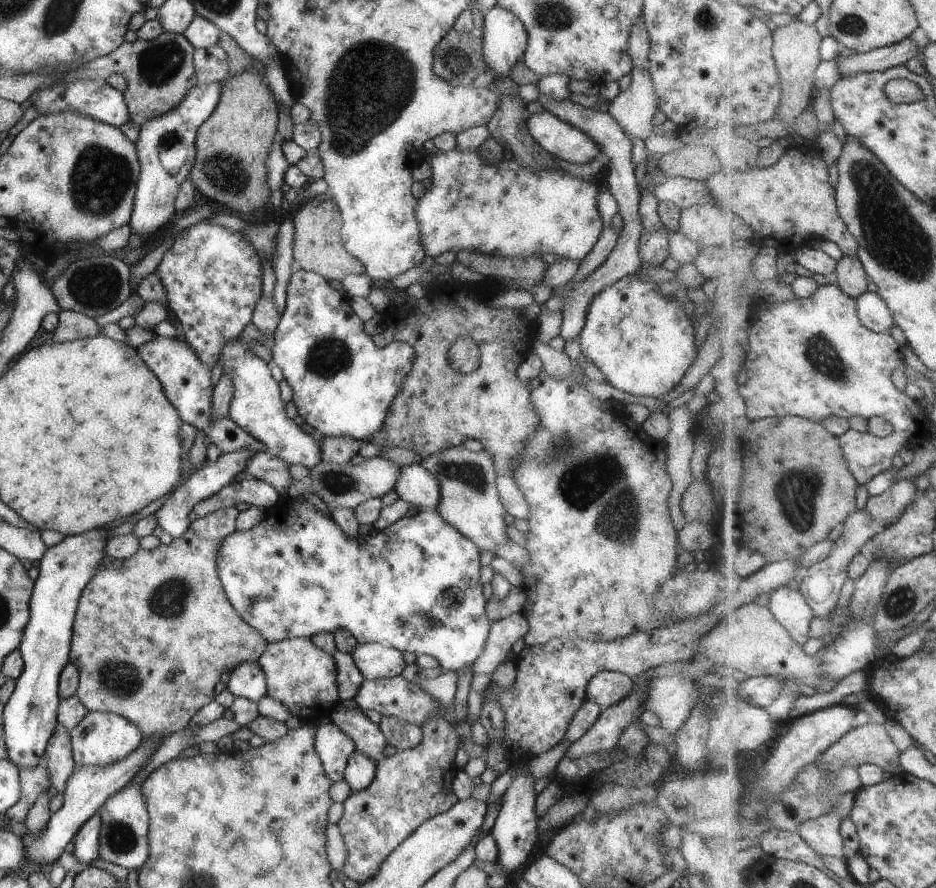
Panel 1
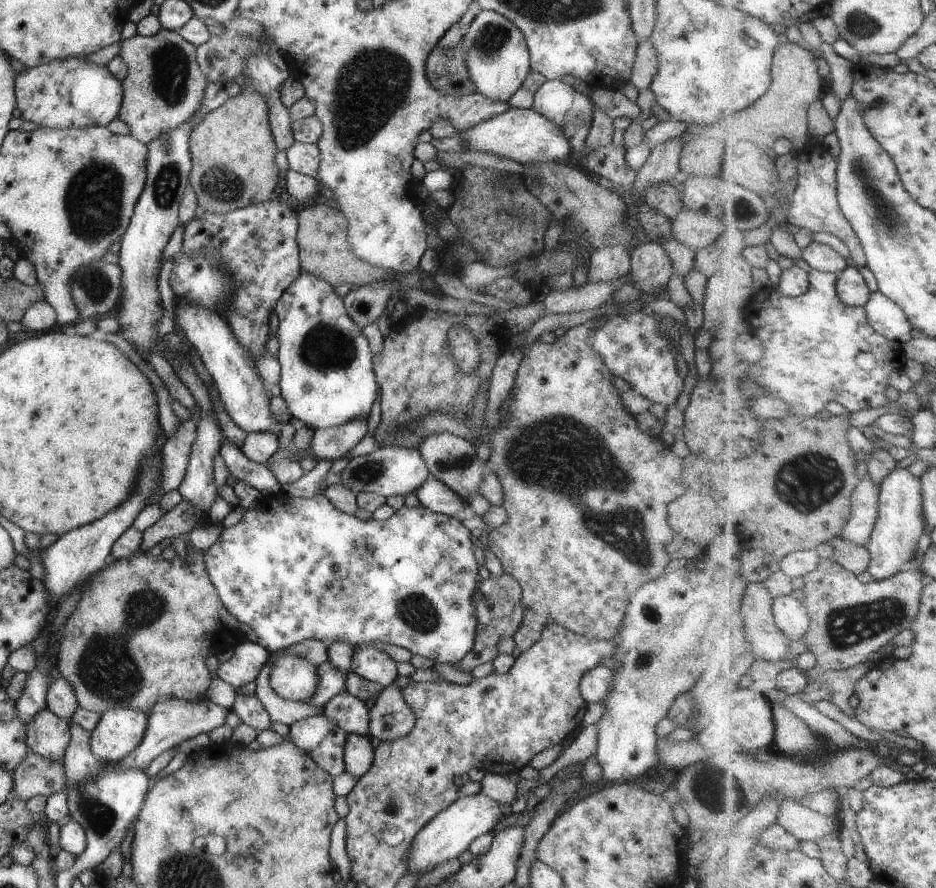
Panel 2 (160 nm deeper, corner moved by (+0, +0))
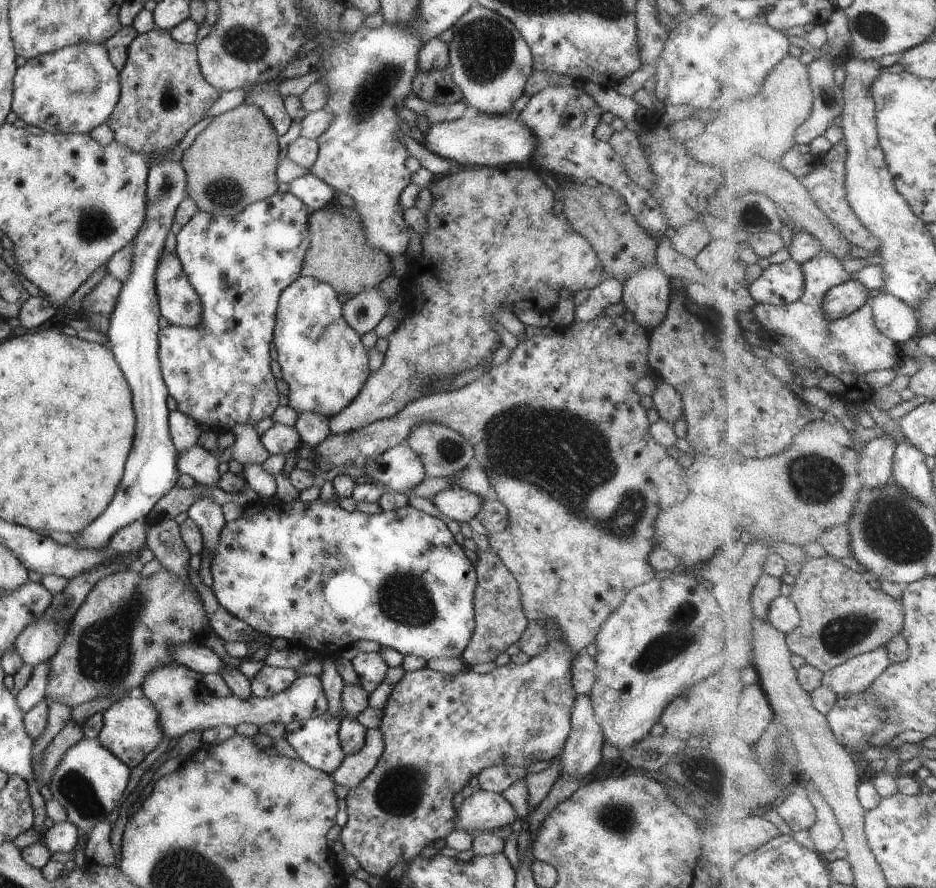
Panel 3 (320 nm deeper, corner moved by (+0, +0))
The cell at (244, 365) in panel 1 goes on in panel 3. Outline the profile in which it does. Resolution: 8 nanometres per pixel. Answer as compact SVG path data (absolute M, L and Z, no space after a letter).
M163 248L155 269L154 283L160 315L169 324L177 327L198 325L201 316L200 300L174 252Z

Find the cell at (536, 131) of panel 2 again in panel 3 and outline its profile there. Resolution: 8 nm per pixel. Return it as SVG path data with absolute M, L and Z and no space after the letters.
M467 113L455 120L439 121L431 124L430 128L422 133L422 139L421 146L424 149L441 158L451 159L462 168L470 168L473 165L478 167L496 167L503 166L503 164L517 164L517 162L523 162L527 158L532 157L535 146L532 132L514 117L514 113L505 115Z

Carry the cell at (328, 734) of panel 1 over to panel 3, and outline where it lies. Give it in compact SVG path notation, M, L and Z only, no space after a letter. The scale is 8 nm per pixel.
M327 713L284 726L284 739L307 766L330 774L346 755L338 739L340 720Z

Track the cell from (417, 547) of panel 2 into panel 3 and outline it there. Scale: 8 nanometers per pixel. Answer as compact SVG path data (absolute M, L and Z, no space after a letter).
M295 499L291 503L283 503L278 500L268 500L267 502L262 502L260 505L250 504L249 506L243 508L242 513L232 521L225 521L225 524L221 527L218 541L216 542L216 549L214 552L214 557L210 562L210 572L212 574L212 586L211 590L216 598L216 601L233 616L236 616L239 620L243 620L246 622L253 630L257 632L261 632L264 635L271 636L271 638L283 638L283 640L287 640L290 646L295 648L301 648L303 650L308 650L311 652L315 650L315 652L319 652L319 654L325 654L325 646L327 646L327 640L335 640L335 642L343 642L342 649L346 647L352 646L354 642L358 639L363 640L374 640L378 642L381 647L391 647L395 649L397 652L400 652L404 655L413 655L416 657L424 658L428 661L431 658L435 657L459 657L461 651L467 646L469 637L471 636L473 627L474 627L474 606L473 606L473 593L476 585L476 574L473 570L473 562L470 562L467 559L467 556L463 553L461 546L455 543L453 540L453 535L447 529L446 523L441 521L435 517L431 517L428 514L423 513L423 511L417 510L410 505L405 505L404 507L398 508L397 510L390 511L381 511L375 514L365 514L361 511L345 511L341 509L337 501L332 502L323 502L320 499L315 499L314 501L299 501Z

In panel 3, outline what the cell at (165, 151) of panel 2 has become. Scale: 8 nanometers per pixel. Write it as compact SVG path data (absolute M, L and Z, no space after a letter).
M161 161L157 166L148 168L146 178L146 207L144 208L144 219L141 226L136 230L133 240L131 240L132 259L129 276L122 283L114 309L108 316L109 326L106 330L106 344L117 361L118 368L124 374L128 387L130 388L131 409L133 412L133 434L131 436L131 446L129 456L127 456L123 474L117 490L112 496L111 502L107 504L105 510L97 518L94 518L87 526L84 526L73 536L71 546L76 549L98 549L105 547L109 537L122 526L130 522L142 520L151 507L161 498L171 487L175 486L178 477L176 467L176 448L173 446L168 433L168 410L165 407L168 390L162 379L157 356L158 330L157 320L159 320L159 309L155 294L154 274L158 265L159 255L162 255L165 234L169 231L174 222L173 215L178 202L185 196L184 184L186 174L180 165L180 161Z

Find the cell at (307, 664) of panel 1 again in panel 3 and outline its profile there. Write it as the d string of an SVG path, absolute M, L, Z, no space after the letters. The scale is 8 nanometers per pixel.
M261 665L261 668L248 681L251 695L254 697L270 697L285 690L298 674L293 668Z

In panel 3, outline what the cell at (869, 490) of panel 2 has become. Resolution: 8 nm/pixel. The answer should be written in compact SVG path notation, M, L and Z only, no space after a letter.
M889 433L875 437L862 453L859 453L859 474L868 489L884 487L894 478L894 462L897 438Z

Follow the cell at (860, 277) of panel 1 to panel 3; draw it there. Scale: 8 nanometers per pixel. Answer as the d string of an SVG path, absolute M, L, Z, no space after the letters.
M853 277L827 292L822 309L828 319L842 319L857 312L874 294L875 292L871 292L866 285Z

